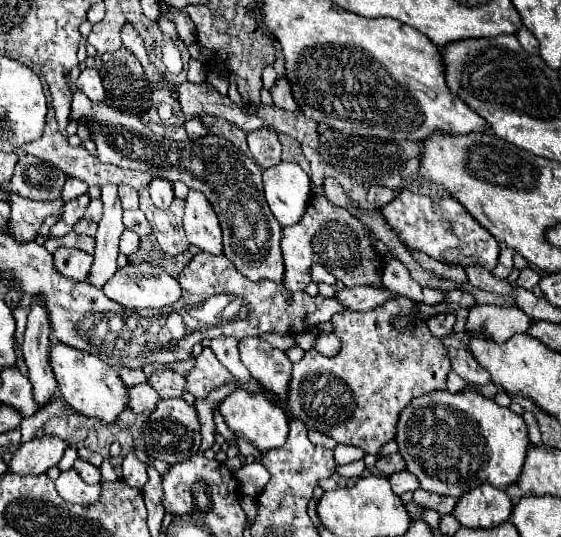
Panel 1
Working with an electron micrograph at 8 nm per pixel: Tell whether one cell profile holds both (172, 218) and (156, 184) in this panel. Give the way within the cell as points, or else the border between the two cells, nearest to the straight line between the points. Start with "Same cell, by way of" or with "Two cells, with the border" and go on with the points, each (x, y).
Two cells, with the border (148, 188), (149, 193), (151, 195), (152, 204), (155, 205), (156, 208), (167, 210), (168, 208), (170, 208), (175, 198)

